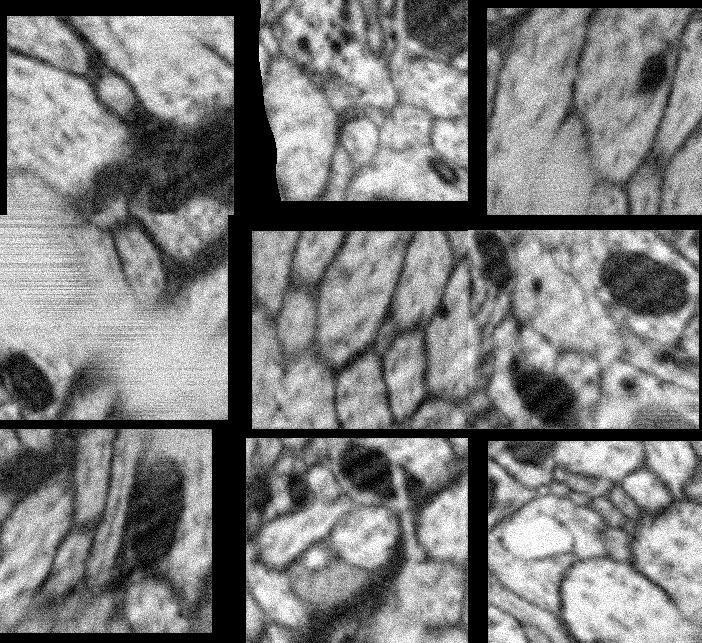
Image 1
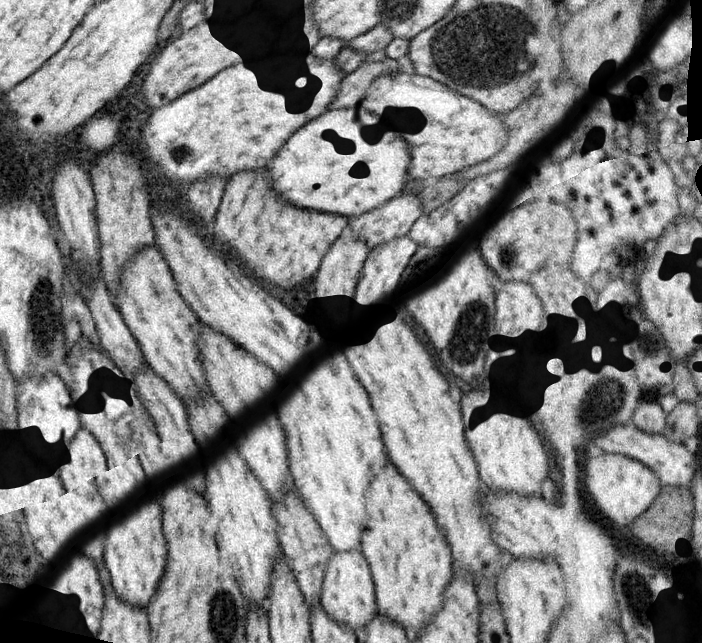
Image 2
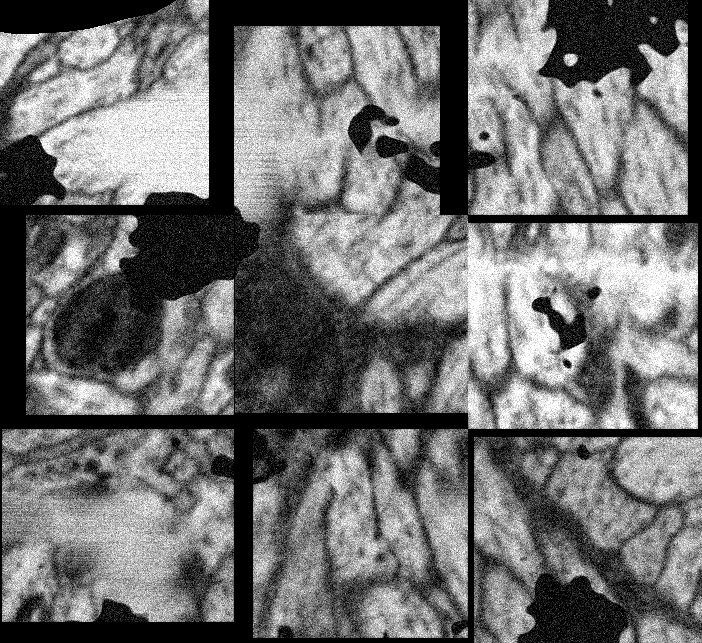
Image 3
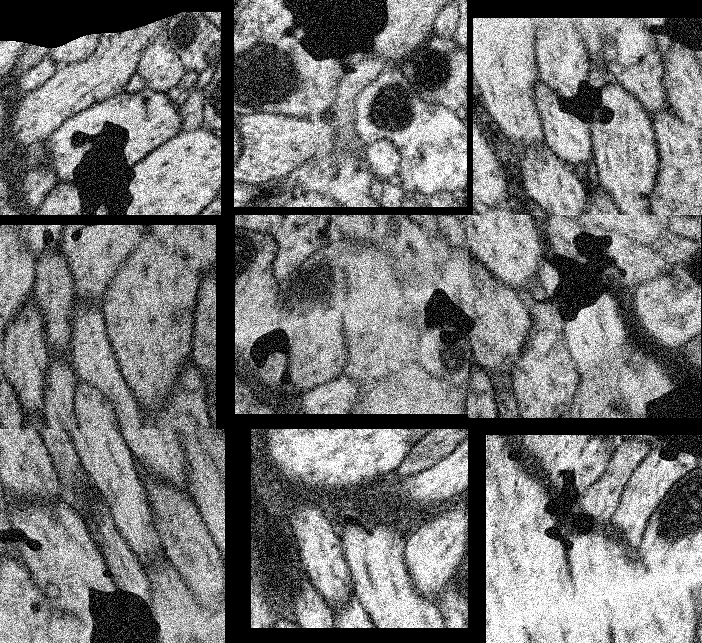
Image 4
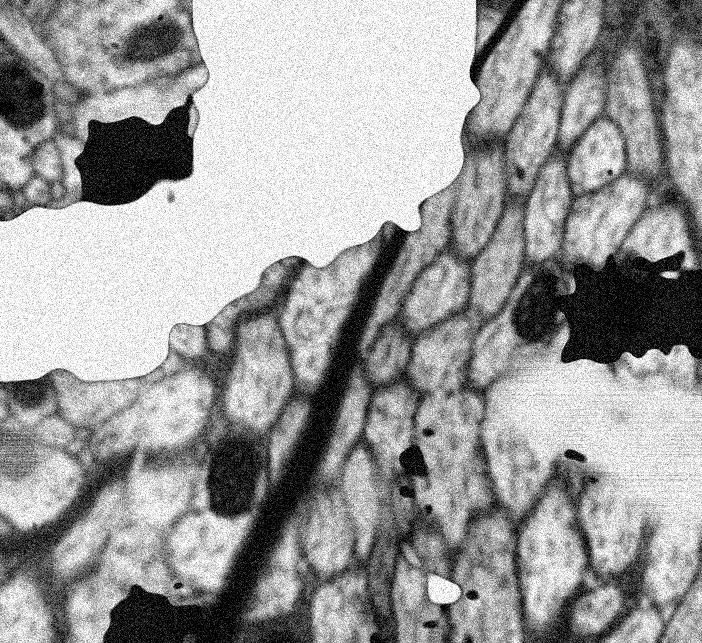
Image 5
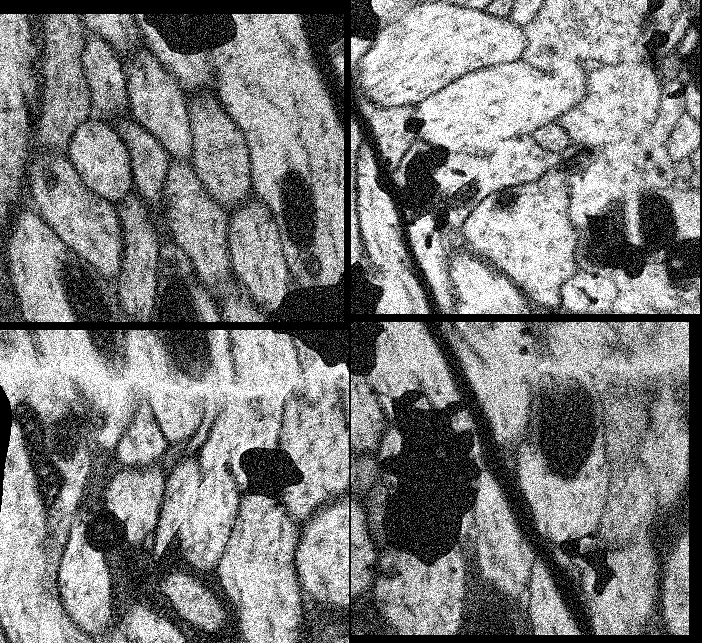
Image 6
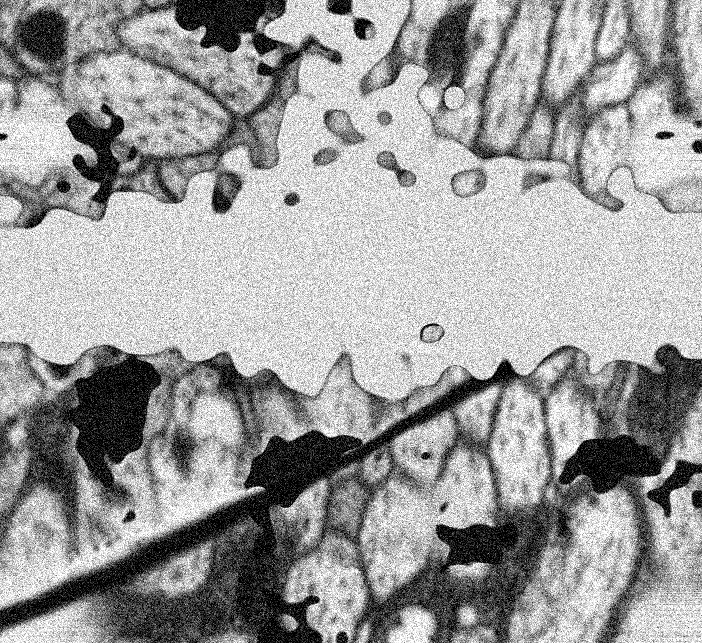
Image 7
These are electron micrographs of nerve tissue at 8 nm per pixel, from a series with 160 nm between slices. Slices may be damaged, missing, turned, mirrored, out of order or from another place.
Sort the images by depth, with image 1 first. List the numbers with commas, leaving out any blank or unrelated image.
1, 2, 3, 4, 5, 6, 7

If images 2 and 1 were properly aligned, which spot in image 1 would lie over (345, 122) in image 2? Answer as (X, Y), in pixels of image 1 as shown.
(589, 562)

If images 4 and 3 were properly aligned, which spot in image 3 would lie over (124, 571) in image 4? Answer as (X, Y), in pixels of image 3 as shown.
(421, 571)

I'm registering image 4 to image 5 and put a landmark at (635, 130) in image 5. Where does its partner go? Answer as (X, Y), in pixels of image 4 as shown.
(256, 615)

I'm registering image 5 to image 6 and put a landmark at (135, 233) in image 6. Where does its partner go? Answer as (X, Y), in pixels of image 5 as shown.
(573, 213)

